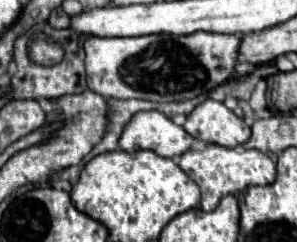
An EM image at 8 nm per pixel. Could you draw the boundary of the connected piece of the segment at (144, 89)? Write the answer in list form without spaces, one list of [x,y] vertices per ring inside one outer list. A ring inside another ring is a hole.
[[[195,32],[187,36],[151,34],[137,38],[89,36],[83,50],[89,90],[105,98],[179,102],[207,94],[231,78],[237,66],[239,36],[211,32]]]

